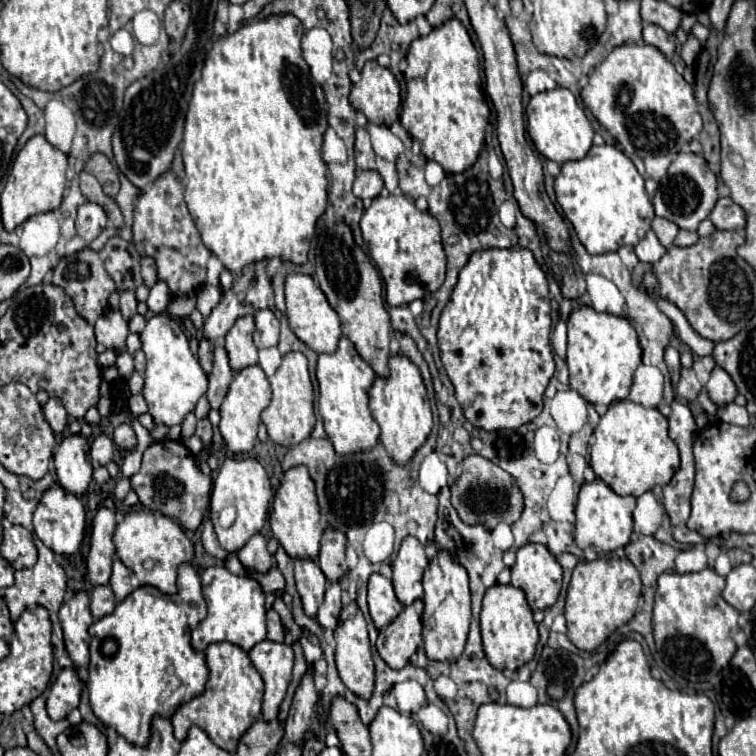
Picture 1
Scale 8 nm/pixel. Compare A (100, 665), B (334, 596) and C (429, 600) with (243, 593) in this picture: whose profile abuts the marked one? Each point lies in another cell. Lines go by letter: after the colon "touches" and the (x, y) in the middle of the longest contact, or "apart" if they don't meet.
A: touches (201, 619)
B: apart
C: apart

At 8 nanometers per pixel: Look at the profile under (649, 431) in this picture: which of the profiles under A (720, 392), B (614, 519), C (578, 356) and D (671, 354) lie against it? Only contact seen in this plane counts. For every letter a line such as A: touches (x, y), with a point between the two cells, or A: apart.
A: apart
B: touches (613, 489)
C: touches (618, 399)
D: apart

